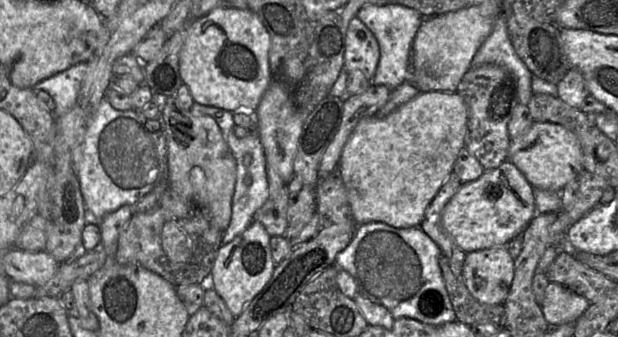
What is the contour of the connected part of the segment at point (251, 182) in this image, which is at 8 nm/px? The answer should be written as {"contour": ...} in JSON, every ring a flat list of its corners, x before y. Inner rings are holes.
{"contour":[[193,105,189,110,195,115,209,115,215,119,236,160,236,184,232,199,231,220,229,226,223,233,221,243,221,246,226,245,237,235,241,234,253,222,255,212,270,198,266,173,267,162,264,149,257,131,250,132,244,138,238,138,235,135,234,128,236,125,231,111,220,108,220,110,216,112,224,113,221,113,221,117,216,118,212,111,203,111,197,105]]}

